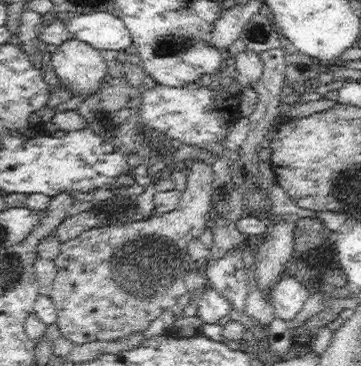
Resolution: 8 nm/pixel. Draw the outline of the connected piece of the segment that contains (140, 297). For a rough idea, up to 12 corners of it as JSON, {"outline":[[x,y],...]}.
{"outline":[[197,155],[176,211],[61,244],[49,296],[76,345],[162,314],[211,212]]}

